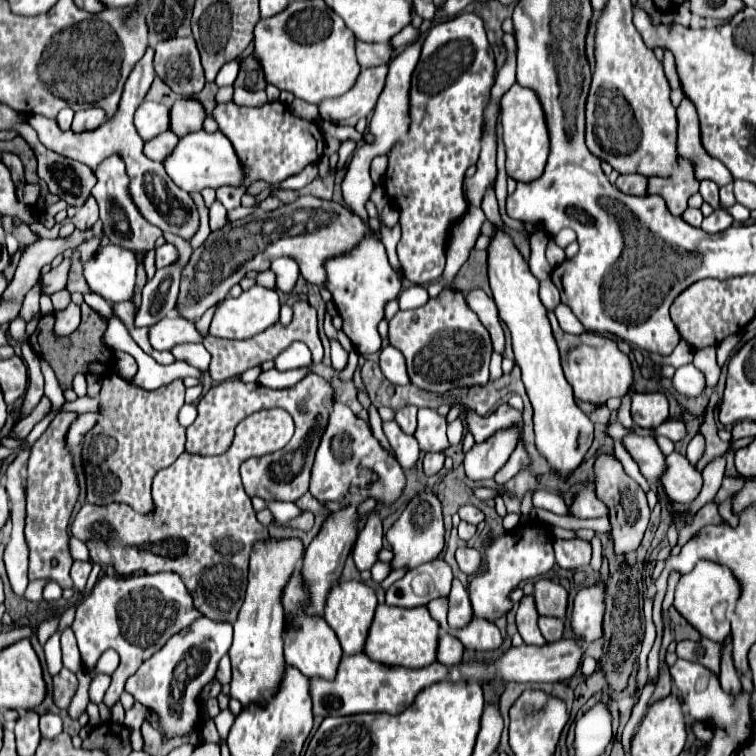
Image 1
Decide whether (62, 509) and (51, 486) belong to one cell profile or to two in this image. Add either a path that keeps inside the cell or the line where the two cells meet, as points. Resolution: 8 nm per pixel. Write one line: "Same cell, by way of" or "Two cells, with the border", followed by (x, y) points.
Same cell, by way of (61, 508), (44, 510)

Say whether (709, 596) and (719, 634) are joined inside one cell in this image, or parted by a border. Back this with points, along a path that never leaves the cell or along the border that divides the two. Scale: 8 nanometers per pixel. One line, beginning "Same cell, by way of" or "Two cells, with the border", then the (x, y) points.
Same cell, by way of (709, 618), (715, 635)

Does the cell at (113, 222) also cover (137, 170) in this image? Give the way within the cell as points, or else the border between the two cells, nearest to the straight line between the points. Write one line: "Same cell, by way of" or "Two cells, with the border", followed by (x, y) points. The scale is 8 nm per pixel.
Two cells, with the border (114, 156), (120, 157), (125, 163), (126, 173), (129, 177), (128, 193), (145, 220)

